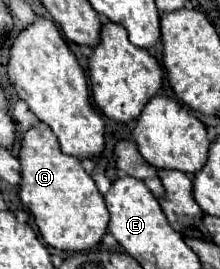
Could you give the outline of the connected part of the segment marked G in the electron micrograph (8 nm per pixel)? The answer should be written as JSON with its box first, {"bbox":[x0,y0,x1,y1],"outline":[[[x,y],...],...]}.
{"bbox":[19,123,107,251],"outline":[[[37,123],[23,133],[19,199],[33,213],[43,241],[63,251],[85,251],[95,247],[107,233],[107,207],[95,181],[85,173],[77,157],[59,151],[57,139],[45,123]]]}

